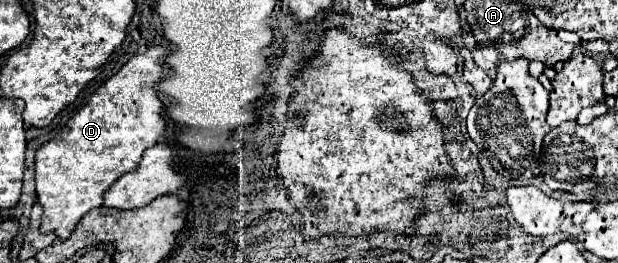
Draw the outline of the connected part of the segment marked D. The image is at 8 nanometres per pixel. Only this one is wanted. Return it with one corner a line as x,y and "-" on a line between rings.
155,45
147,49
141,55
131,57
111,79
107,79
83,105
81,111
77,111
67,125
59,131
57,137
53,137
49,143
45,143
35,157
35,183
37,183
37,201
43,207
43,219
41,219
41,233
53,231
59,239
67,239
79,219
91,211
93,207
103,205
105,191
125,173
133,171
141,155
147,147
153,147
159,137
165,133
165,107
157,97
157,85
163,77
163,63
165,63
165,49
161,45

